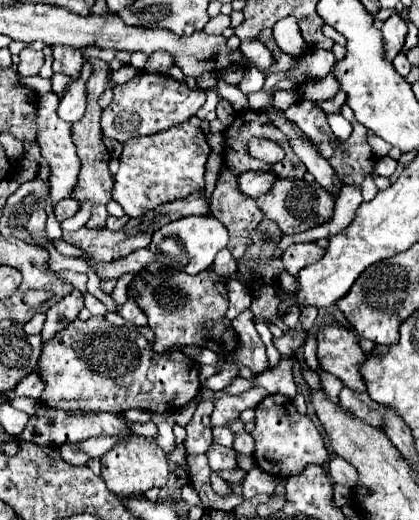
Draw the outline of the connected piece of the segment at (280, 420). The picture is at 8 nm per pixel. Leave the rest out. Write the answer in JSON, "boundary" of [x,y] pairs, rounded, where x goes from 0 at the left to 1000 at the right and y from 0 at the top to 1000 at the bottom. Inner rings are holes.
{"boundary":[[[656,758],[637,762],[609,788],[609,827],[599,831],[609,846],[604,881],[613,896],[647,915],[695,915],[714,912],[733,892],[776,892],[780,862],[771,854],[766,835],[737,800],[718,800],[709,785],[685,773],[685,762]]]}

